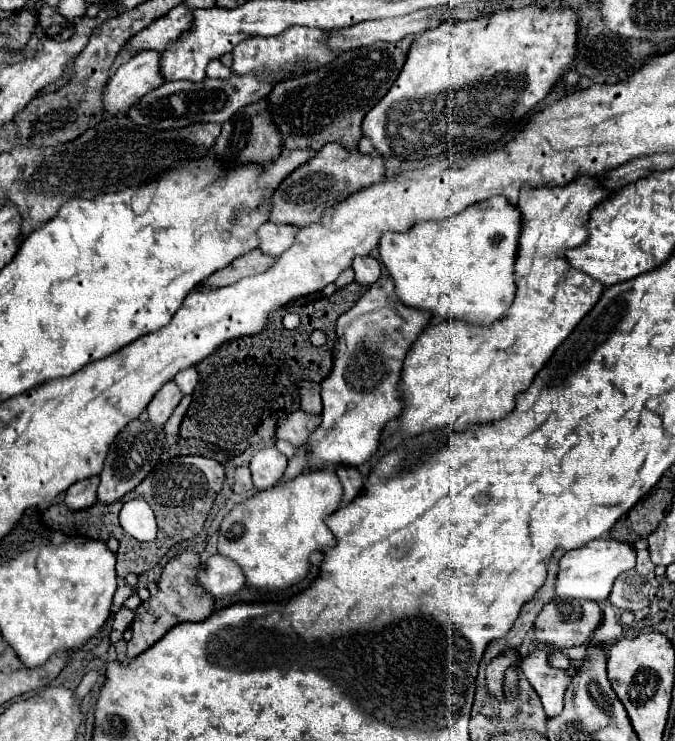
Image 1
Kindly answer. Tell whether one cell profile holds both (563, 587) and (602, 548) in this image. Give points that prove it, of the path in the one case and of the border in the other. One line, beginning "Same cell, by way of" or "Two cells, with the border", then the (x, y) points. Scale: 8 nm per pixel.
Same cell, by way of (570, 577), (596, 560)

